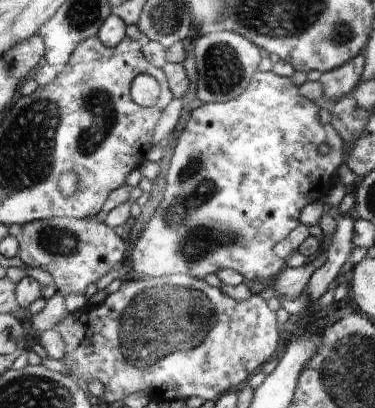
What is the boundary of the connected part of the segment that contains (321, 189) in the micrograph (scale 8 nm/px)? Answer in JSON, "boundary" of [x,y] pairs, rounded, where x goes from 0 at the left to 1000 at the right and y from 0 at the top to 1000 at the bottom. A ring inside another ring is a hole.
{"boundary":[[[680,174],[659,218],[637,240],[597,252],[541,252],[536,262],[509,270],[501,299],[477,331],[475,355],[464,360],[464,375],[459,375],[437,483],[427,488],[421,507],[411,515],[411,527],[400,532],[373,586],[357,600],[357,615],[352,615],[357,664],[368,674],[395,674],[395,681],[424,681],[448,669],[453,674],[501,672],[539,686],[560,669],[576,672],[587,662],[619,659],[635,664],[651,684],[691,684],[701,691],[709,674],[725,674],[725,679],[741,674],[763,637],[731,625],[731,600],[757,591],[773,576],[773,566],[795,556],[800,512],[811,512],[821,498],[853,490],[875,458],[885,463],[899,451],[904,441],[896,439],[896,414],[912,400],[912,375],[923,375],[923,365],[912,365],[912,360],[923,360],[920,350],[912,350],[912,333],[880,301],[859,304],[853,299],[851,270],[853,265],[837,248],[827,248],[800,230],[795,208],[779,199],[779,189],[747,189],[725,174]],[[856,353],[872,353],[880,360],[880,370],[867,380],[848,370]]]}

